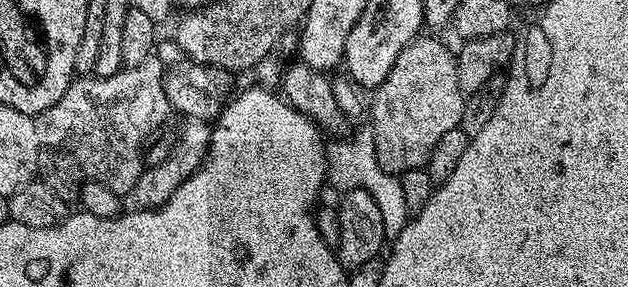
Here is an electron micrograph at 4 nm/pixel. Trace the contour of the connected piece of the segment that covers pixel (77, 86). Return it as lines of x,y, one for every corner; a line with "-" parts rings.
153,57
145,61
137,67
124,67
118,73
114,73
114,77
76,77
73,78
72,84
66,89
66,93
62,93
62,97
58,101
54,101
54,105
50,105
50,109
46,109
41,115
35,116
36,132
38,133
38,161
36,169
38,172
39,182
44,183
56,195
68,197
68,194
75,192
83,183
90,181
98,181
102,185
106,185
106,189
114,189
114,193
118,196
127,196
138,181
138,177
144,171
146,160
140,156
140,150
144,147
144,142
148,139
148,134
155,127
160,127
167,121
170,116
170,108
168,98
164,92
164,77
166,67
158,61
159,58

